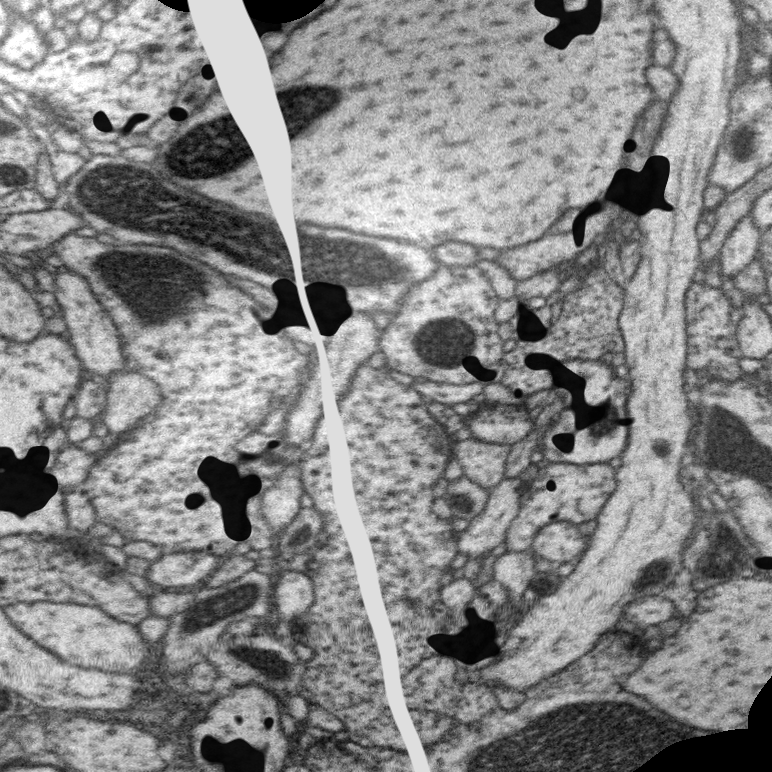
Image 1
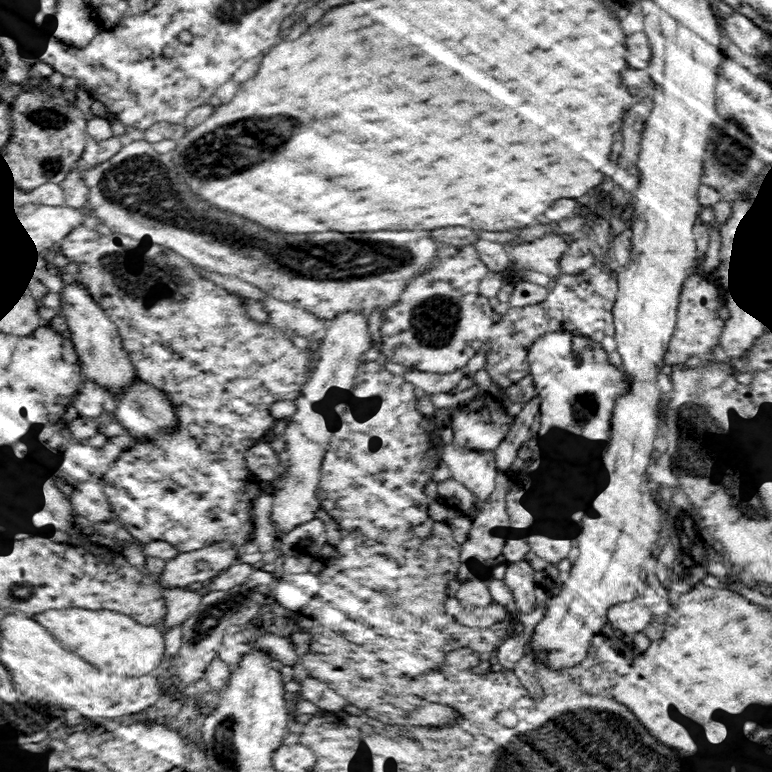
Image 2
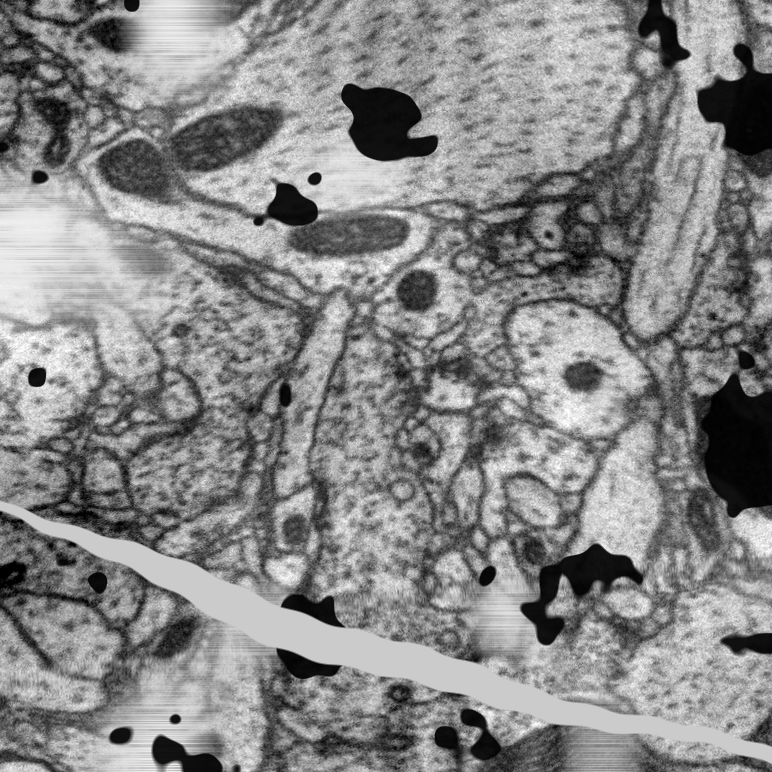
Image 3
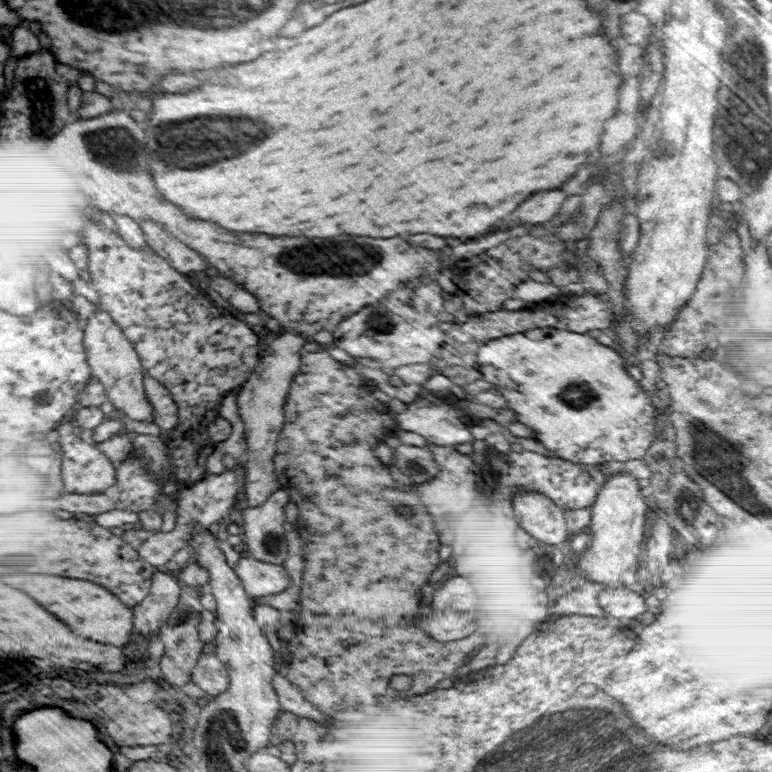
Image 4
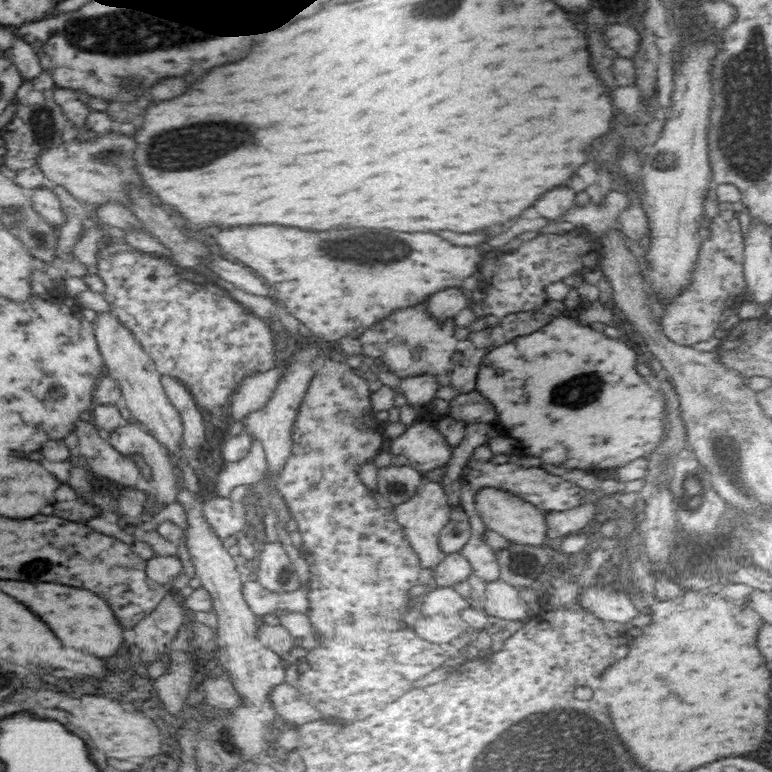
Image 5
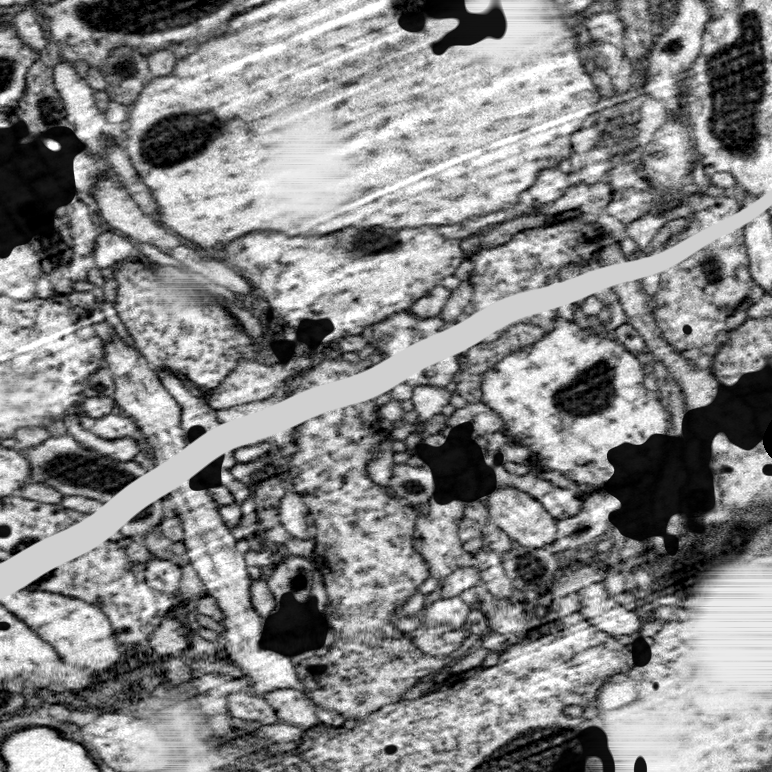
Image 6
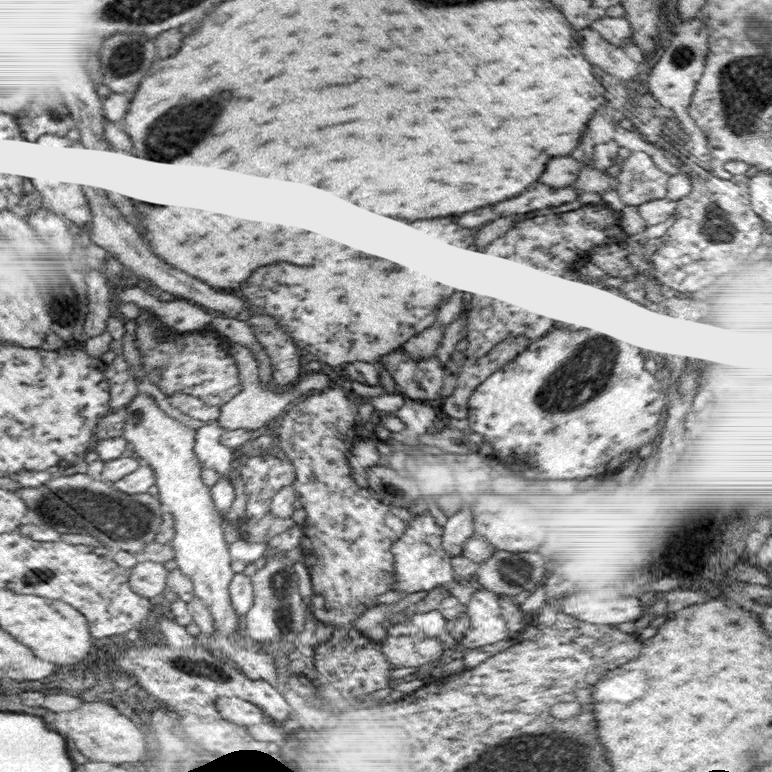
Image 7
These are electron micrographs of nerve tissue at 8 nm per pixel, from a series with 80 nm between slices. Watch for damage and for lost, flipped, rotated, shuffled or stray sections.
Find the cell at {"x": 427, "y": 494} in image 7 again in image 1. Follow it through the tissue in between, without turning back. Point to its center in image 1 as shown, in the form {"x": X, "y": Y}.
{"x": 500, "y": 424}

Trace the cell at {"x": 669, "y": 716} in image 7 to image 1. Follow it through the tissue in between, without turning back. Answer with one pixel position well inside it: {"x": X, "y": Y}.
{"x": 743, "y": 653}

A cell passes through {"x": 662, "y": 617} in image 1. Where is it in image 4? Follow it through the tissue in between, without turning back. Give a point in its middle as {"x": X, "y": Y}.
{"x": 626, "y": 603}

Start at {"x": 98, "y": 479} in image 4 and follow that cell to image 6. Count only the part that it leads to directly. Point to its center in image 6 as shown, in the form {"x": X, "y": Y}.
{"x": 125, "y": 450}

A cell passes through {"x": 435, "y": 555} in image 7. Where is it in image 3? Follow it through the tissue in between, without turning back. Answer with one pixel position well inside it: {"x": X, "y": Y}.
{"x": 454, "y": 430}

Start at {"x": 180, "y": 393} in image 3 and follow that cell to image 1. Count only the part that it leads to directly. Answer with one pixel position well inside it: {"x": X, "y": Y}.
{"x": 132, "y": 400}

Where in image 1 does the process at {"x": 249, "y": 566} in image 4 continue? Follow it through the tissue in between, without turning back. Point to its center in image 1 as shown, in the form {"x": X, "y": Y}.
{"x": 293, "y": 595}

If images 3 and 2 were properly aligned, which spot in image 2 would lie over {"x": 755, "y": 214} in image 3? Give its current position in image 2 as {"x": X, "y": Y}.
{"x": 730, "y": 228}

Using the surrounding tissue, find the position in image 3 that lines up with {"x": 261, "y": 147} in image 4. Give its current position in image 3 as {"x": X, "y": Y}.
{"x": 262, "y": 140}

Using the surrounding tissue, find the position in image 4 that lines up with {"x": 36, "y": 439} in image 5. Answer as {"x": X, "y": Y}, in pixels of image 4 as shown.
{"x": 14, "y": 438}

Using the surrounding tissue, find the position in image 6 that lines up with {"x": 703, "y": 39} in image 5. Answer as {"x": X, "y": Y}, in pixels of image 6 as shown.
{"x": 694, "y": 32}

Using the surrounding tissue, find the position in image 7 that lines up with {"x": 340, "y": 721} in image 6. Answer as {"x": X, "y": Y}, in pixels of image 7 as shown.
{"x": 318, "y": 725}

